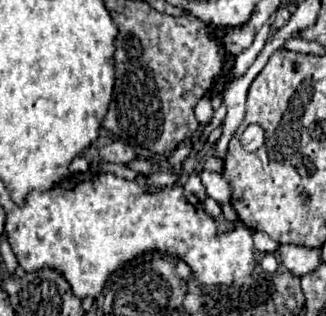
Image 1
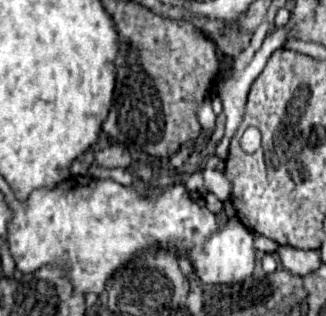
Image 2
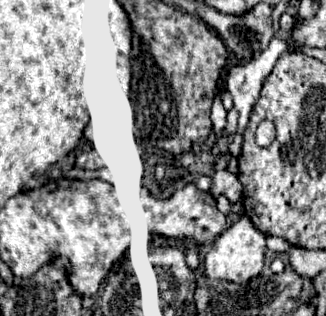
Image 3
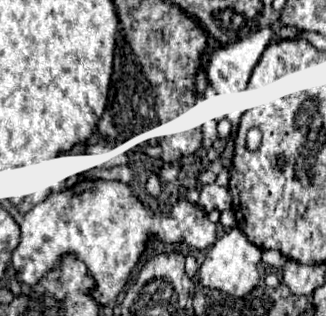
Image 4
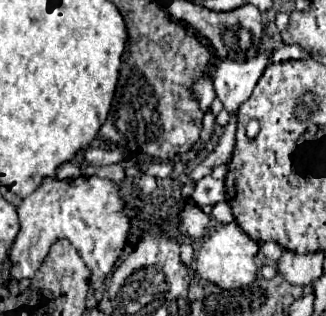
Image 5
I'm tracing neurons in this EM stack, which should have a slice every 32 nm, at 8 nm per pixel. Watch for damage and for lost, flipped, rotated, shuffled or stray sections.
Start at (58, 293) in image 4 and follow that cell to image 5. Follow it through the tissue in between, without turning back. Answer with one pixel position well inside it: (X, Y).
(49, 313)

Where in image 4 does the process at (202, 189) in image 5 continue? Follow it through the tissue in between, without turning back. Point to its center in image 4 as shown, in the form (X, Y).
(213, 198)

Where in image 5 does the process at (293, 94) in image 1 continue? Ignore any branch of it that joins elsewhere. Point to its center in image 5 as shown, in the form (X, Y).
(320, 127)

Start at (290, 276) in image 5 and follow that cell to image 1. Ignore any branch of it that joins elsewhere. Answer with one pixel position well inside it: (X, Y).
(301, 261)

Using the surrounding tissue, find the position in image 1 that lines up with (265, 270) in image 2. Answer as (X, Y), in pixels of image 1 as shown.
(264, 272)

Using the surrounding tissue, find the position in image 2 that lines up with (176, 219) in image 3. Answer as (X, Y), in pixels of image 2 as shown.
(166, 222)

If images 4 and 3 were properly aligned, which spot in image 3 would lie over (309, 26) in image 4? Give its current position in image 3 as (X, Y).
(315, 44)

